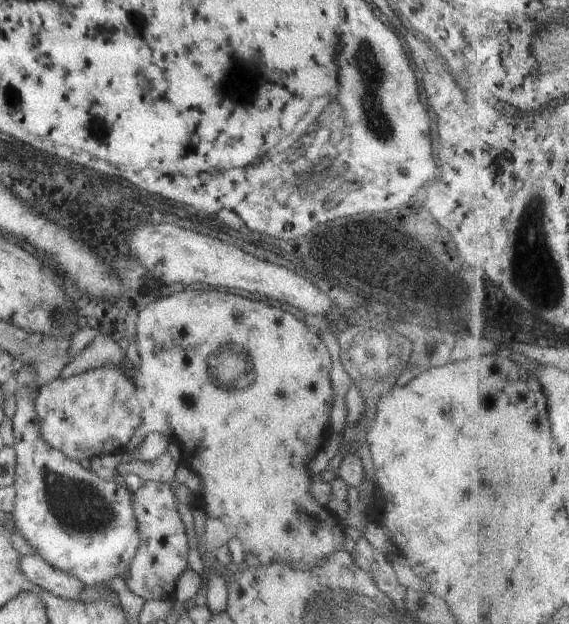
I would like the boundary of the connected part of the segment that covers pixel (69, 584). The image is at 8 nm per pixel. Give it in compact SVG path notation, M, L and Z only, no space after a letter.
M38 554L19 555L19 566L32 583L66 601L80 601L82 592L86 588L76 577L52 567Z

